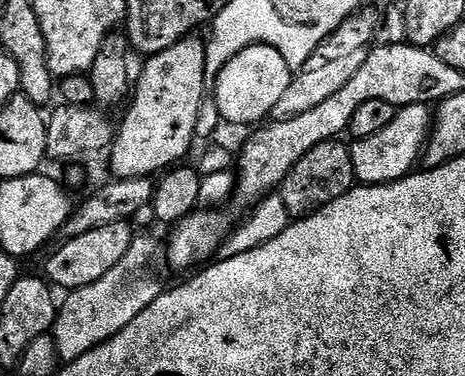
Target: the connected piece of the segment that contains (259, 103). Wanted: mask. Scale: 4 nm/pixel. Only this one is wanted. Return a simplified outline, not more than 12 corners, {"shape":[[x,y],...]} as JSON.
{"shape":[[245,47],[217,75],[217,111],[258,126],[288,90],[281,51]]}

